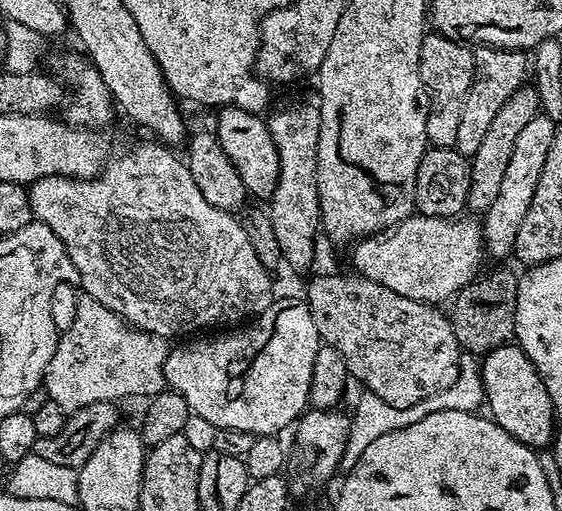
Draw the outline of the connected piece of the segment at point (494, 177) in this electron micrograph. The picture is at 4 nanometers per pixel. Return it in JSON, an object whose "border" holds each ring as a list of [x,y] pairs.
{"border":[[[531,83],[523,84],[511,96],[509,103],[505,103],[505,107],[501,107],[501,111],[497,111],[497,116],[489,126],[489,132],[481,142],[481,147],[477,147],[477,151],[469,158],[471,162],[471,186],[469,187],[467,209],[472,214],[482,215],[489,211],[489,207],[493,207],[497,194],[501,192],[501,182],[505,176],[509,159],[513,155],[513,143],[517,143],[517,134],[521,132],[521,127],[525,127],[525,123],[529,123],[529,119],[540,116],[540,113],[538,91]]]}

